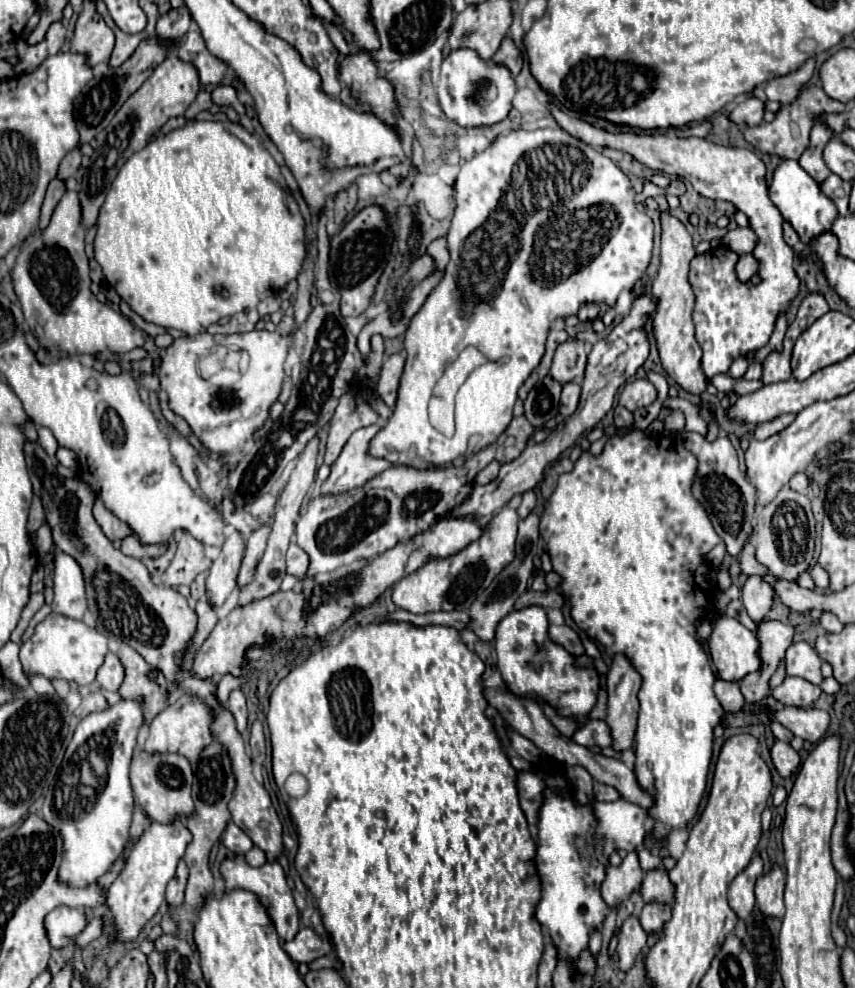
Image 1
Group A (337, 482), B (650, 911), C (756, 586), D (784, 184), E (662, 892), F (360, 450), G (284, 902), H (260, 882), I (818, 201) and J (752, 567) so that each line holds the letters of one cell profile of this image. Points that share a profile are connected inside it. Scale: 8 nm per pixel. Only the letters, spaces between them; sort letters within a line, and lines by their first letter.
A F
B
C
D I
E
G H
J

